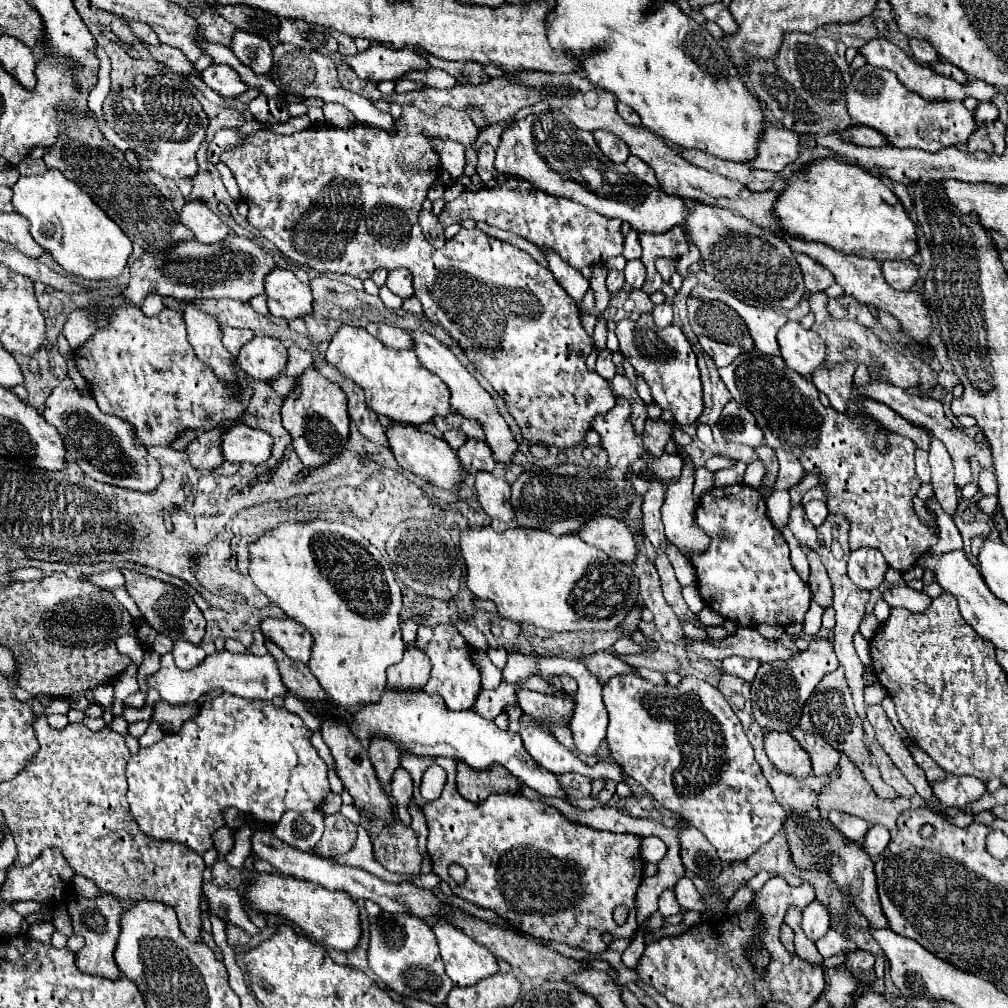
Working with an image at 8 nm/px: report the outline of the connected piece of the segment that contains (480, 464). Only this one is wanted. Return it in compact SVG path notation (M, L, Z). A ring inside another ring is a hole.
M469 438L459 450L457 450L457 458L459 462L471 472L479 472L479 470L495 470L495 458L491 458L491 448L485 444L485 440L475 440Z

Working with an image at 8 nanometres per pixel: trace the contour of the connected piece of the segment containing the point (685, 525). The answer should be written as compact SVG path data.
M683 470L681 478L667 486L665 504L661 509L667 540L689 560L693 554L707 550L709 544L709 536L695 524L697 502L691 496L693 480L695 470Z

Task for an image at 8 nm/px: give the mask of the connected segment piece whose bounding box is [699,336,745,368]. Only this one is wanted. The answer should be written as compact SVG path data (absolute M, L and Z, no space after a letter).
M701 336L699 338L699 344L701 348L715 360L715 364L721 368L721 366L729 366L739 354L743 354L745 350L739 348L739 346L733 346L733 344L723 344L723 342L717 342L717 340L711 340L707 336Z

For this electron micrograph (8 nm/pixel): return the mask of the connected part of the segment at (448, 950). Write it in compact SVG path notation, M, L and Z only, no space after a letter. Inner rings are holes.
M437 920L433 932L439 942L445 970L455 986L473 986L499 972L495 956L491 956L491 952L487 952L479 942L471 940L461 928Z

